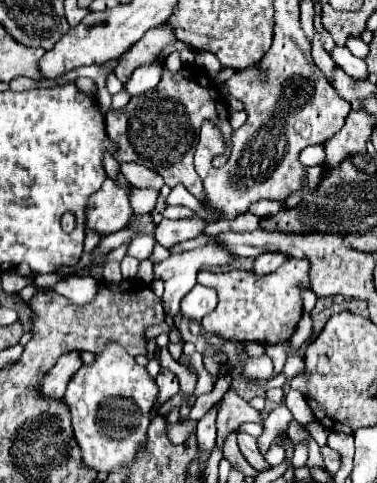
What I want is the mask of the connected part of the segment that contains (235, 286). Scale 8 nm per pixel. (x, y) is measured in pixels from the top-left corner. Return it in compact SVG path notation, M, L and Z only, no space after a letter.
M289 258L274 273L254 277L246 271L212 273L200 271L196 281L218 293L218 307L202 319L202 327L226 341L258 341L264 345L288 341L302 317L302 291L310 289L308 259Z

